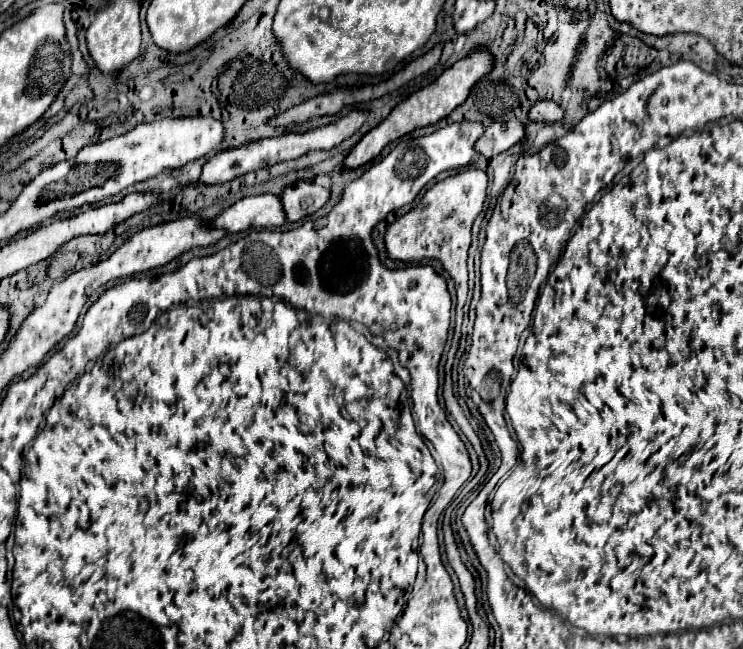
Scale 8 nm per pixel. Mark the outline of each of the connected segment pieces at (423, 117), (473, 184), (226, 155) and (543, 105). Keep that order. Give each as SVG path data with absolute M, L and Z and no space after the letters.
M476 47L476 49L474 49L472 53L468 53L464 59L460 59L460 61L454 63L450 69L446 69L434 83L430 83L428 87L424 87L424 89L412 93L404 103L396 105L396 107L392 109L392 113L390 113L376 129L368 131L368 133L358 141L358 145L350 151L350 155L346 157L346 161L344 161L342 167L344 167L344 169L362 167L362 165L370 163L372 159L376 159L376 157L380 155L380 151L382 151L388 143L392 143L392 141L396 141L396 139L400 139L400 137L404 137L404 135L410 135L410 133L414 133L414 131L418 131L418 129L424 129L424 127L430 127L430 125L436 125L438 121L442 121L446 115L450 115L456 107L460 107L460 105L468 99L468 95L472 93L472 87L476 87L482 79L486 79L486 77L492 73L494 61L496 61L494 55L492 55L486 47Z
M464 169L458 175L446 177L444 181L432 185L422 201L408 211L404 217L400 217L394 225L388 227L386 231L386 251L392 259L396 261L406 261L406 263L416 263L416 261L424 261L424 259L434 259L440 261L446 275L450 279L454 279L454 285L457 290L457 306L456 306L456 319L454 327L454 335L452 345L447 354L447 361L445 364L445 381L443 387L443 397L445 400L445 410L459 425L461 431L466 436L468 441L474 447L480 468L474 478L469 481L465 486L465 493L470 492L475 488L483 479L487 472L488 461L486 459L480 438L470 425L458 399L453 390L452 370L455 356L458 350L460 339L462 336L461 328L464 319L463 307L466 304L468 296L468 269L466 266L466 257L468 257L468 247L470 247L470 229L474 219L478 217L478 213L482 211L484 205L484 197L486 197L486 187L488 187L488 177L484 171L480 169Z
M352 111L348 113L346 117L338 119L336 123L330 123L326 127L318 127L318 129L310 129L306 133L286 133L286 135L280 135L280 137L270 137L270 139L258 139L258 141L252 141L252 143L246 143L246 145L240 145L240 147L230 147L218 155L214 155L202 169L202 175L200 175L200 183L226 183L226 181L232 181L240 175L246 175L250 171L256 171L256 169L262 169L266 165L276 165L280 161L290 161L290 159L298 159L302 157L304 153L308 151L316 151L316 149L332 149L336 145L340 145L344 139L352 137L368 119L370 111Z
M538 101L532 105L528 121L532 123L558 123L564 119L564 111L554 101Z

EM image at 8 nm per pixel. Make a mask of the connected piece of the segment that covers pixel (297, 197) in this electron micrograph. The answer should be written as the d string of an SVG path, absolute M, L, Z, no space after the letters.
M298 181L280 193L280 203L286 213L288 223L298 223L300 219L316 213L326 201L330 191L326 187Z

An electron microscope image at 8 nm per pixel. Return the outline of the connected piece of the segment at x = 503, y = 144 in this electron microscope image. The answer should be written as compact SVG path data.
M496 121L490 127L486 127L486 131L482 133L482 137L476 141L474 149L484 159L492 159L494 155L504 153L510 147L514 147L522 137L524 137L522 123L510 121L510 123L504 125L500 121Z

